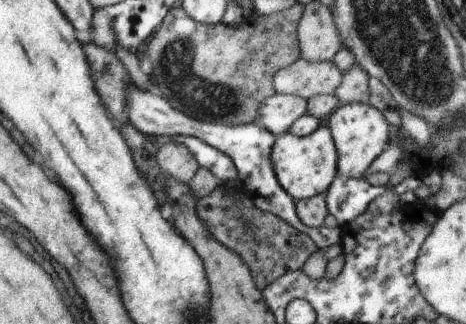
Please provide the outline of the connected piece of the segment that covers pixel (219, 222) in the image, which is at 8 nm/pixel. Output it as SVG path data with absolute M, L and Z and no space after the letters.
M216 186L209 195L198 199L195 207L199 207L199 215L203 217L203 223L211 227L211 235L215 235L215 239L219 239L223 247L231 249L243 259L259 291L281 275L302 269L307 259L311 257L311 253L317 251L317 245L309 236L296 231L277 216L260 211L245 191L239 193L239 197L235 195L235 199L231 195L227 197L221 197L221 195L227 195L227 193L225 191L221 193L221 187Z

